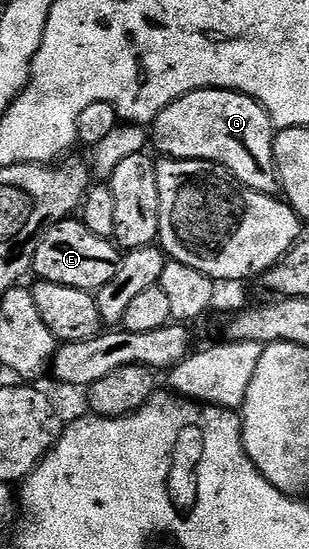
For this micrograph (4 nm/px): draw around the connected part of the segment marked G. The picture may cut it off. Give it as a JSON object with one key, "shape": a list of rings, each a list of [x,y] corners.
{"shape":[[[199,89],[164,109],[150,126],[152,141],[165,158],[209,161],[229,169],[246,187],[273,195],[281,192],[276,170],[276,133],[263,105],[234,89]]]}

